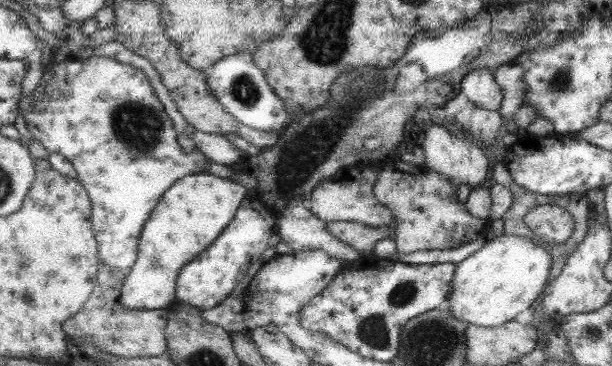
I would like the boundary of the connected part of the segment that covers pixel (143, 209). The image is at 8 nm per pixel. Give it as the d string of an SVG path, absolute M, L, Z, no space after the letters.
M106 55L92 56L85 60L66 60L52 63L43 83L32 94L24 96L22 115L33 137L52 153L62 153L74 163L79 180L91 193L94 213L93 222L99 241L99 261L124 272L133 267L139 253L139 239L144 224L151 217L162 195L188 175L206 172L209 160L199 151L184 153L176 141L174 122L164 109L143 70L116 61Z

